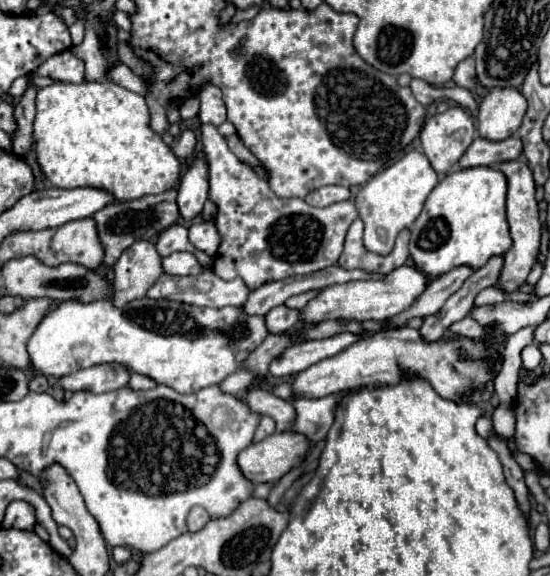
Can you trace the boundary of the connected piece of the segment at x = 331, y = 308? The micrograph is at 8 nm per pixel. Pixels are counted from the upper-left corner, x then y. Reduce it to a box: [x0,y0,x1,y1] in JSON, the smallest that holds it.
[301,265,427,323]

